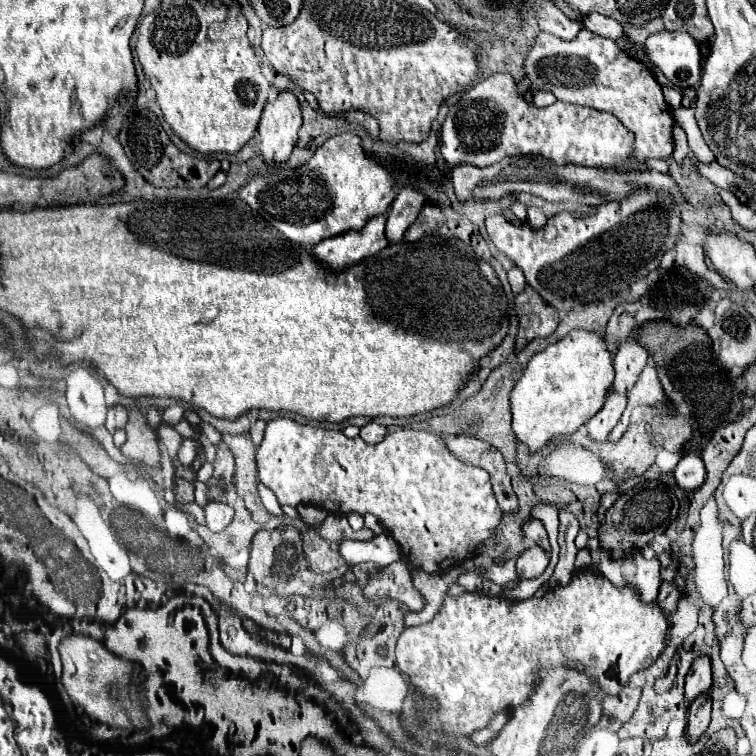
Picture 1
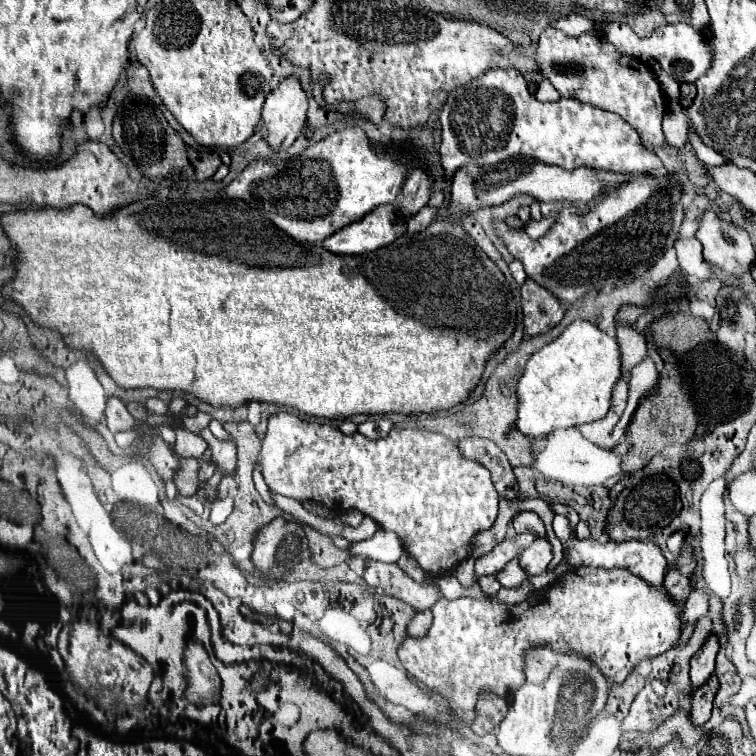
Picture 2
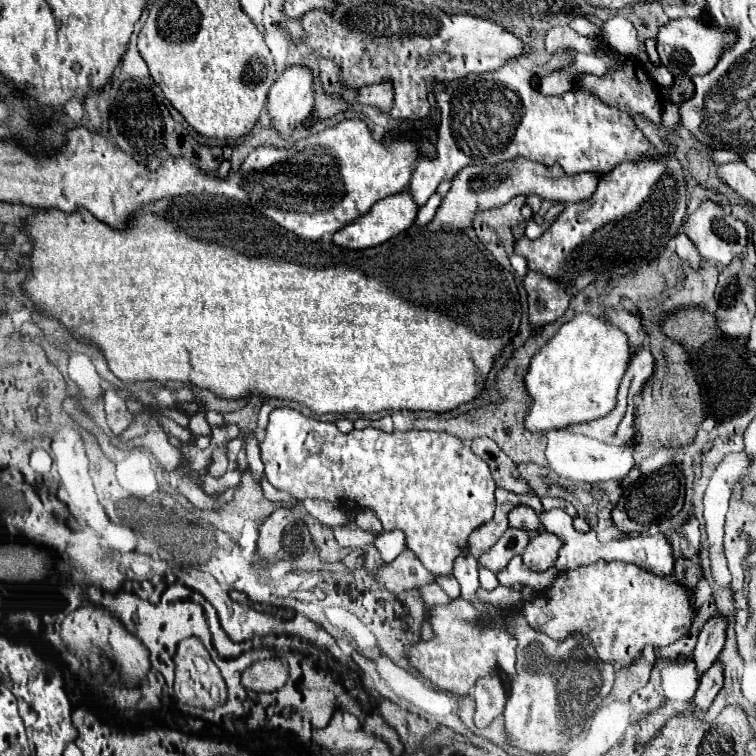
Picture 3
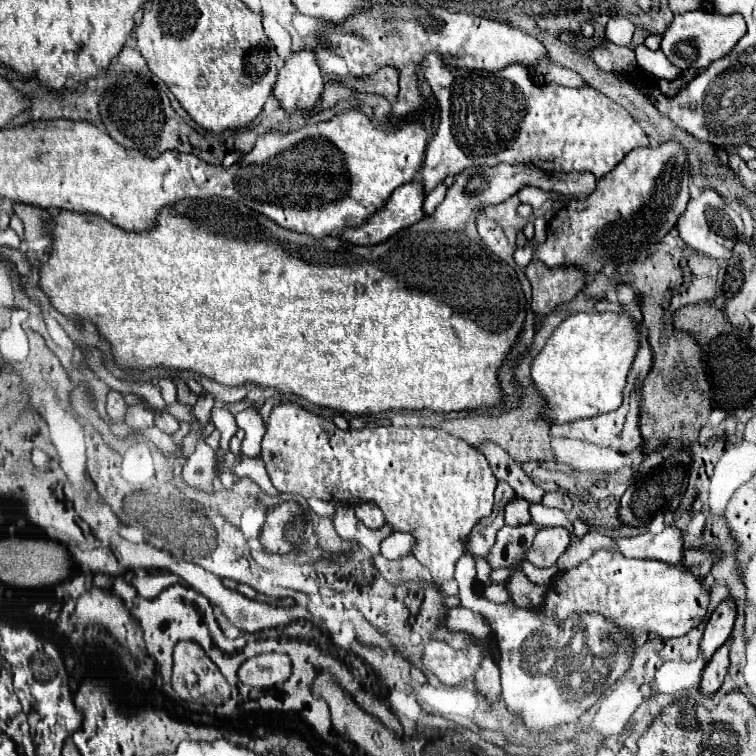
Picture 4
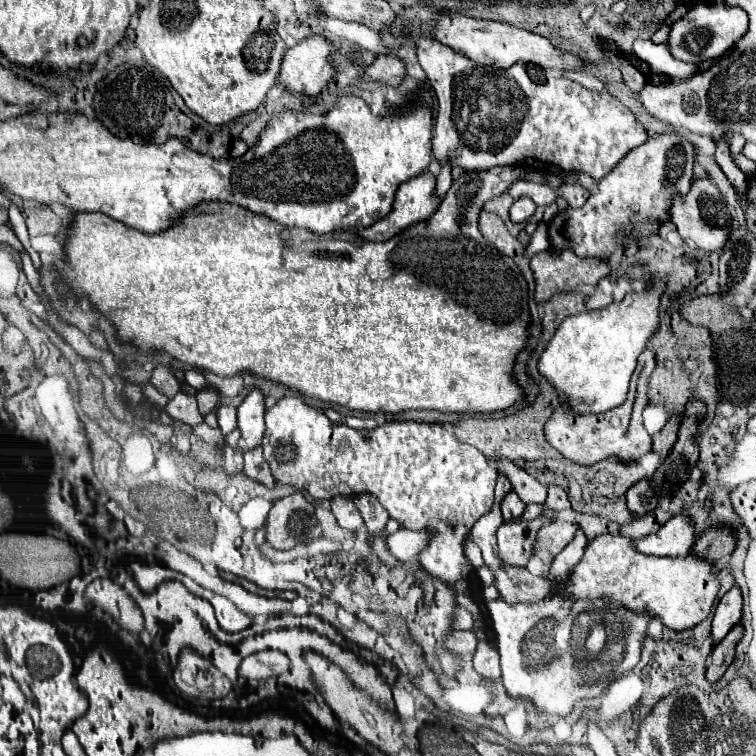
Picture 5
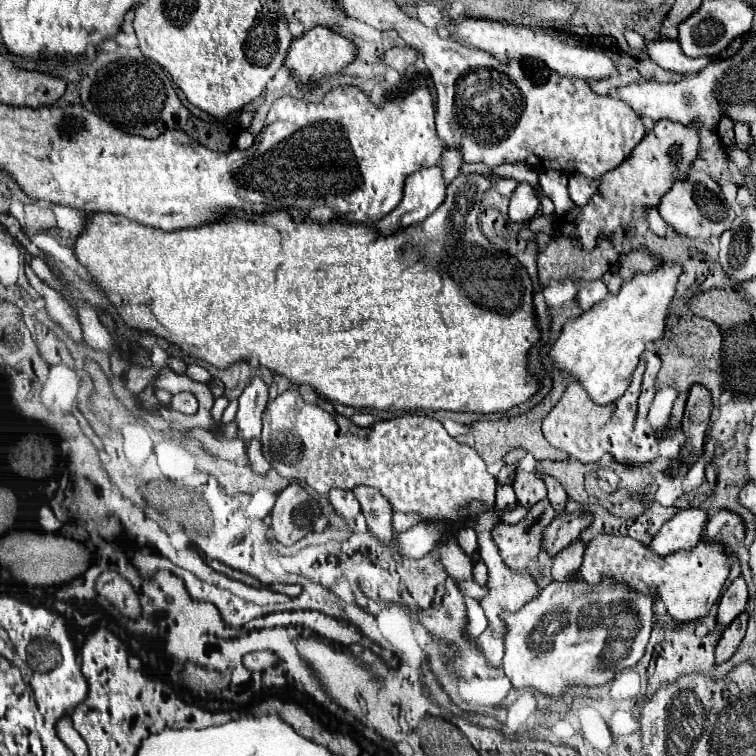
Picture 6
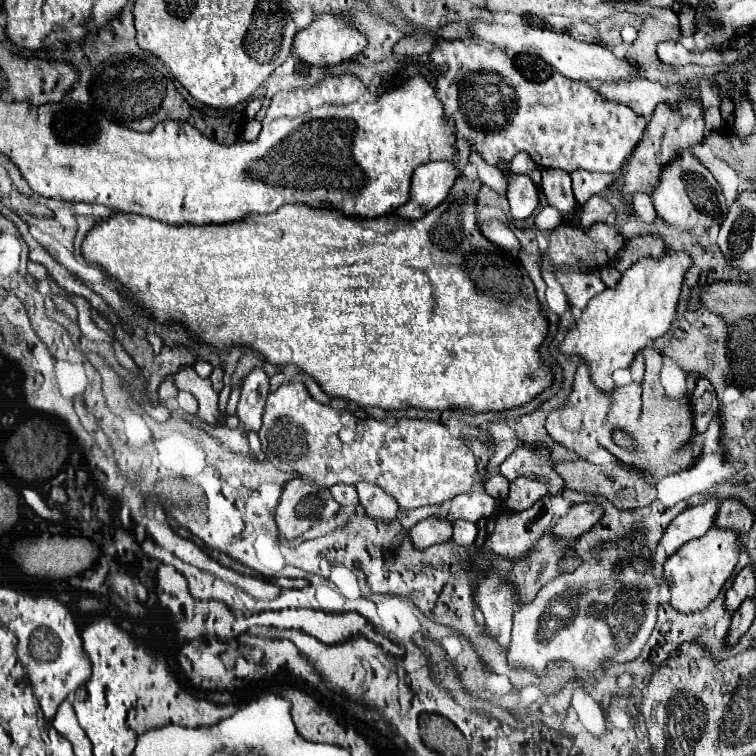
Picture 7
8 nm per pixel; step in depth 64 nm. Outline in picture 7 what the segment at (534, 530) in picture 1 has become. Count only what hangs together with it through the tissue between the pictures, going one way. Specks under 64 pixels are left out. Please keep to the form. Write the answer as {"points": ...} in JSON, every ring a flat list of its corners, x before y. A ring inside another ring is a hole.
{"points":[[496,474,496,476,486,478,486,492,492,498,504,502,506,500,506,494,508,494,508,480,502,474]]}

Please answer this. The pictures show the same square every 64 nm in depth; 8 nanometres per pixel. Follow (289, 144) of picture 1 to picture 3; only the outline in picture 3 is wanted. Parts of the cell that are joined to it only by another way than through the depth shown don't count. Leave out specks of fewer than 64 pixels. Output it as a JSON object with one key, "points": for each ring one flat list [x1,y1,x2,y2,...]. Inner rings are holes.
{"points":[[294,64,286,68,268,92,270,118,284,138,302,124,314,106,314,74,310,68]]}

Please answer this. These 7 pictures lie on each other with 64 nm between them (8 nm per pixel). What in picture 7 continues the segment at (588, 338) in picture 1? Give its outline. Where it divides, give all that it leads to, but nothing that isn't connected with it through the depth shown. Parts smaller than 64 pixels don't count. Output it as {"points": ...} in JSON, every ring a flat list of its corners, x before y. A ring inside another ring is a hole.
{"points":[[664,250,658,258,642,258,634,262,622,272,622,278,614,288,606,288,588,302,582,322,568,332,560,350,570,358,586,360,590,364,594,384,600,390,610,392,616,386,612,372,618,368,628,368,634,354,646,348,648,340,660,338,676,320,684,274,690,266,692,256,684,250]]}

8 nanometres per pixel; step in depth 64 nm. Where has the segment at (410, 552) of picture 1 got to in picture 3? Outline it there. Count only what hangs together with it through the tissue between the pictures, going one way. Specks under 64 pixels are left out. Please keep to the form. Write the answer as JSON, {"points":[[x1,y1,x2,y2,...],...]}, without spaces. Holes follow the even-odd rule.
{"points":[[280,406,270,412,266,438,262,442,262,462,268,482,298,500,328,500,340,510,372,508,384,530,406,532,408,548,434,576,450,576,454,560,468,550,470,532,494,516,496,482,488,464,460,438,446,432,382,432,376,428,366,428,342,434,334,422,308,418,290,406]]}

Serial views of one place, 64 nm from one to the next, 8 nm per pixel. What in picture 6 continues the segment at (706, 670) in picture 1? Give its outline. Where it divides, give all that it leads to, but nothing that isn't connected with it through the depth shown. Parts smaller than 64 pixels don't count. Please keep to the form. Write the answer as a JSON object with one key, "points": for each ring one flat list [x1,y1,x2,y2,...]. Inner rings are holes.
{"points":[[738,576,720,598,718,622,722,626,728,626,732,618,736,618,740,612,744,612,746,602,748,602,748,584,746,584,744,576]]}

